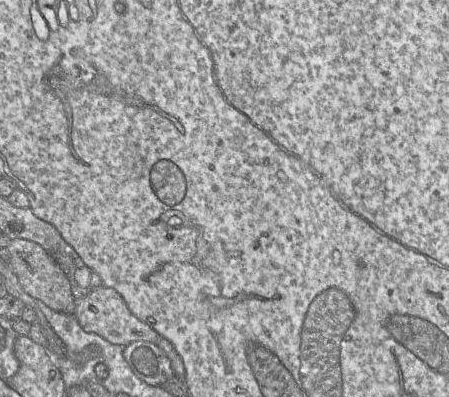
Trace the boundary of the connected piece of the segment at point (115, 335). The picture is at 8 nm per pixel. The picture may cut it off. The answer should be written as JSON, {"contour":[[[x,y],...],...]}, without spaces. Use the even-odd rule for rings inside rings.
{"contour":[[[100,286],[82,298],[75,299],[75,310],[79,324],[86,332],[94,332],[112,344],[127,346],[135,341],[148,341],[160,347],[171,361],[174,376],[185,381],[185,368],[181,356],[173,344],[158,334],[145,322],[139,320],[128,308],[123,297],[112,287]]]}

